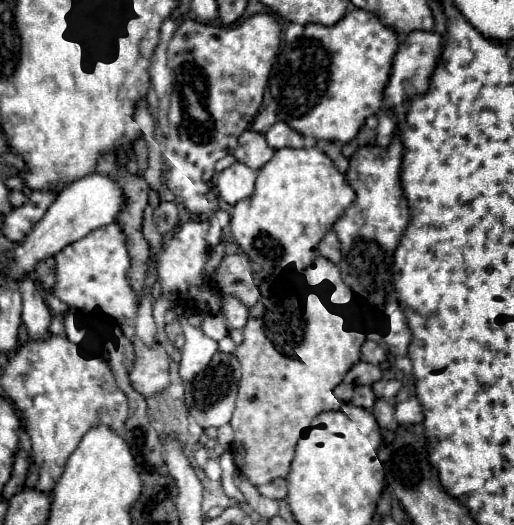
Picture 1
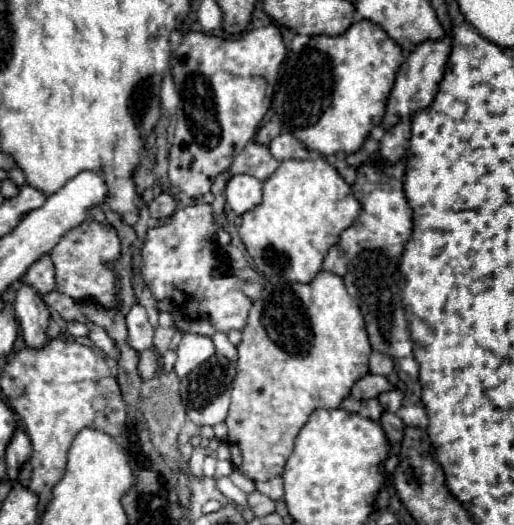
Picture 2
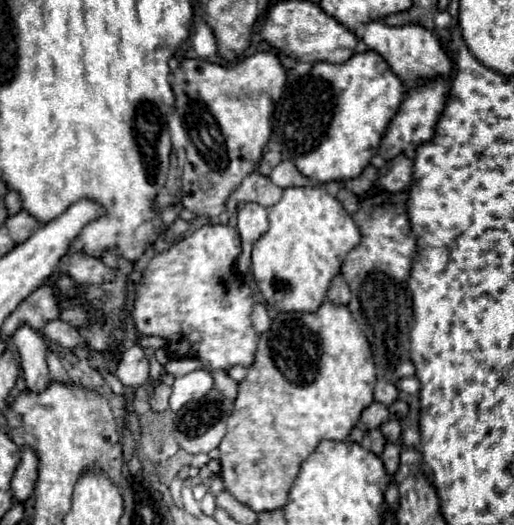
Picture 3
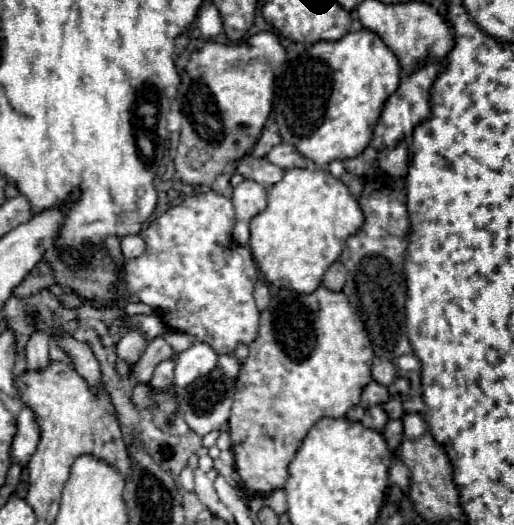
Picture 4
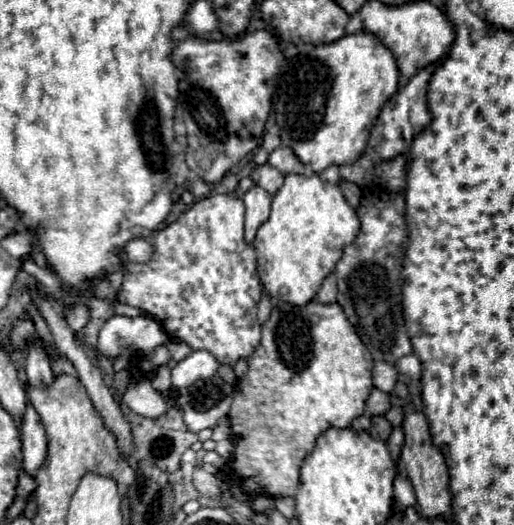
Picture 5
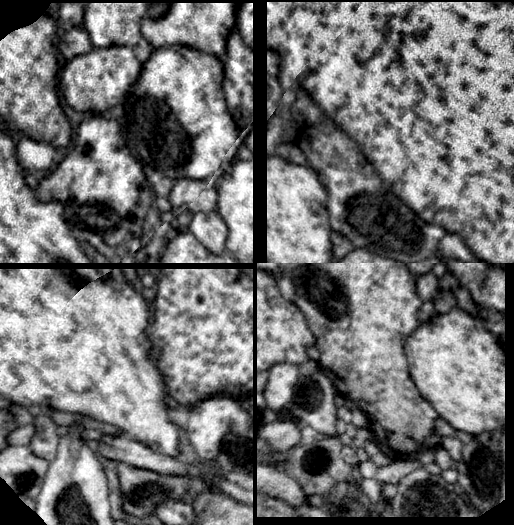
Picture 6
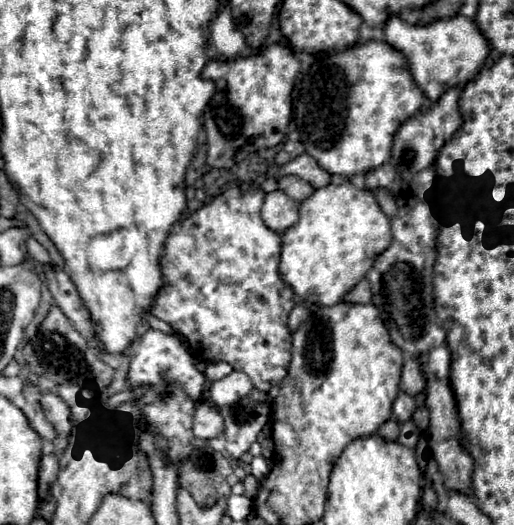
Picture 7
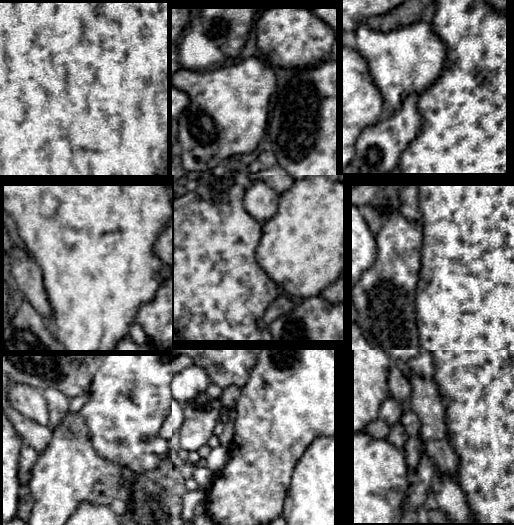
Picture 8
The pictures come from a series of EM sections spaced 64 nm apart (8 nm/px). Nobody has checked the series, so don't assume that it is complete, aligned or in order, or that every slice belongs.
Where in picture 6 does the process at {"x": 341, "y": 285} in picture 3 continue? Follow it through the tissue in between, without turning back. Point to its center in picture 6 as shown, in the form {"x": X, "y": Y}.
{"x": 341, "y": 247}

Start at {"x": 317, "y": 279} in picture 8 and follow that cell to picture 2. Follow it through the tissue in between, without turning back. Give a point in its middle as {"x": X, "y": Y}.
{"x": 306, "y": 206}

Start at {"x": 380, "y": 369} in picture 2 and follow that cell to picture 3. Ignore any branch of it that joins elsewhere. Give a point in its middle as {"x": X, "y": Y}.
{"x": 385, "y": 393}

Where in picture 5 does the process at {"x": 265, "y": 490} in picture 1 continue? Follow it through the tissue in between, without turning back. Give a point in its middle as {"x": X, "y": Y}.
{"x": 286, "y": 505}

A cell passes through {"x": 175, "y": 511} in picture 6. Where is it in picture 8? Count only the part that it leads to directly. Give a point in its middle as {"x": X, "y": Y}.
{"x": 58, "y": 403}

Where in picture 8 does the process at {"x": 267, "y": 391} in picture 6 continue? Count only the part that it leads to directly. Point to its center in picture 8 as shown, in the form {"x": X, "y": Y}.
{"x": 193, "y": 380}

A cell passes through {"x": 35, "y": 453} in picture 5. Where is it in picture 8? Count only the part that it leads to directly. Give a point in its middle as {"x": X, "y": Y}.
{"x": 31, "y": 403}

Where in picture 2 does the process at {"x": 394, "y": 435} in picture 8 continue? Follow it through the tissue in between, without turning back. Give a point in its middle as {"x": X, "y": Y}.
{"x": 372, "y": 410}

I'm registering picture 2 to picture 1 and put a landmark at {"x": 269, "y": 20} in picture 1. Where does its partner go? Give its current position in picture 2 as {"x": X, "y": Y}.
{"x": 274, "y": 27}

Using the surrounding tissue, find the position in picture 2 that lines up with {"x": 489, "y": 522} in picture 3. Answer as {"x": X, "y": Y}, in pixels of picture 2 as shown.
{"x": 500, "y": 493}

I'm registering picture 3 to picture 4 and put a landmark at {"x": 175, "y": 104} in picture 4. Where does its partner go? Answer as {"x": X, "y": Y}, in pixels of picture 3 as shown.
{"x": 179, "y": 127}

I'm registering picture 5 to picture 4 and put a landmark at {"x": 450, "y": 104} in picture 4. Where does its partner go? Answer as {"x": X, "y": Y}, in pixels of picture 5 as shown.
{"x": 449, "y": 103}

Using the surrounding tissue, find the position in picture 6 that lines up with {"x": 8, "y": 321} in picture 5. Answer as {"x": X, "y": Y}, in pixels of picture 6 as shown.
{"x": 118, "y": 491}

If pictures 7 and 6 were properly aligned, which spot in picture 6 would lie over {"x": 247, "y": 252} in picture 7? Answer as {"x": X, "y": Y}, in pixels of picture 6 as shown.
{"x": 219, "y": 290}

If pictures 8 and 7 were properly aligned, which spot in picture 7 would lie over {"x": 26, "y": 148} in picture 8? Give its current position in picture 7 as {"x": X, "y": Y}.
{"x": 49, "y": 152}

